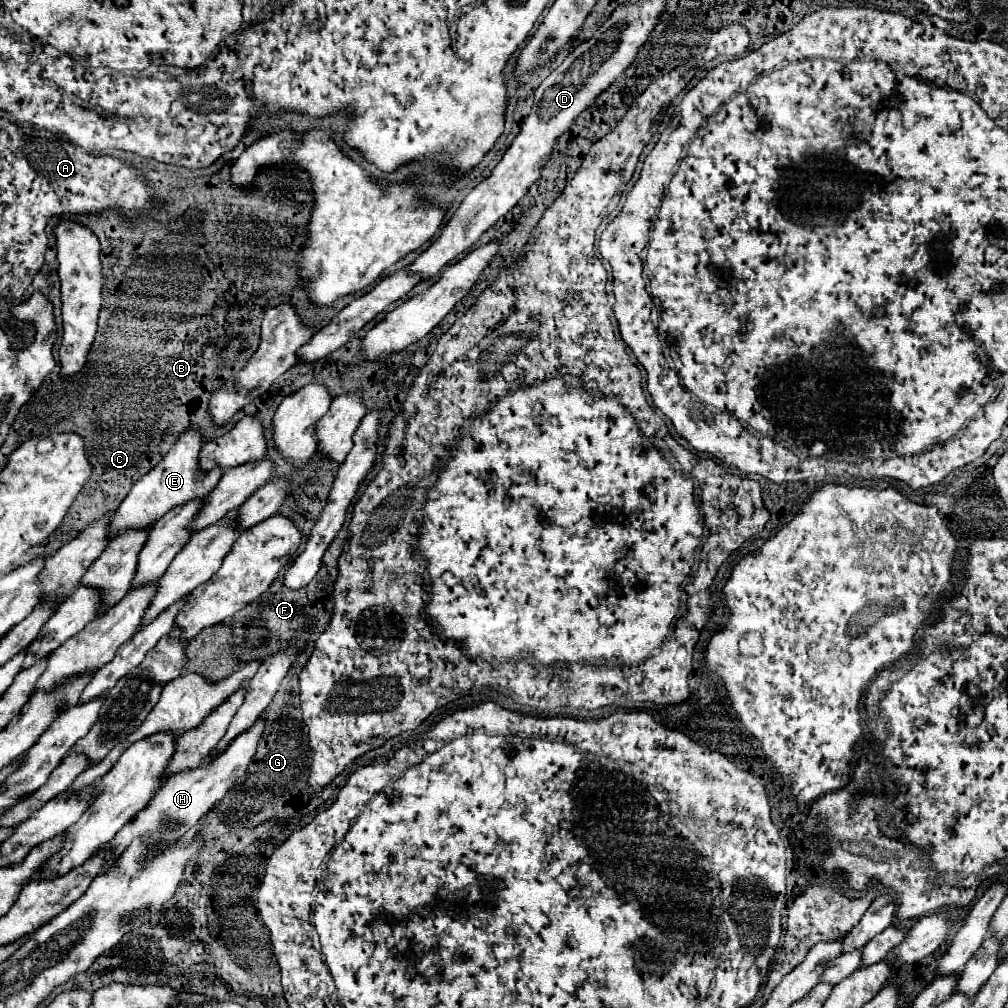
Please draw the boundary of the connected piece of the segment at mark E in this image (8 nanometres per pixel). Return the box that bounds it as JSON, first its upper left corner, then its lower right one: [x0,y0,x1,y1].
[108,428,222,538]

